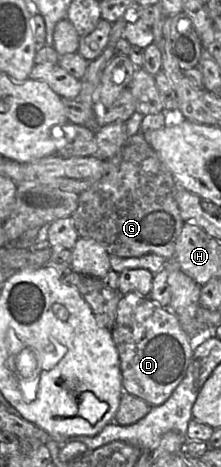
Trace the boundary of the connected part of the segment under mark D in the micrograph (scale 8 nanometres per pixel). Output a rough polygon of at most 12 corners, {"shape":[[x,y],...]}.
{"shape":[[149,296],[118,302],[123,392],[163,404],[194,352]]}

